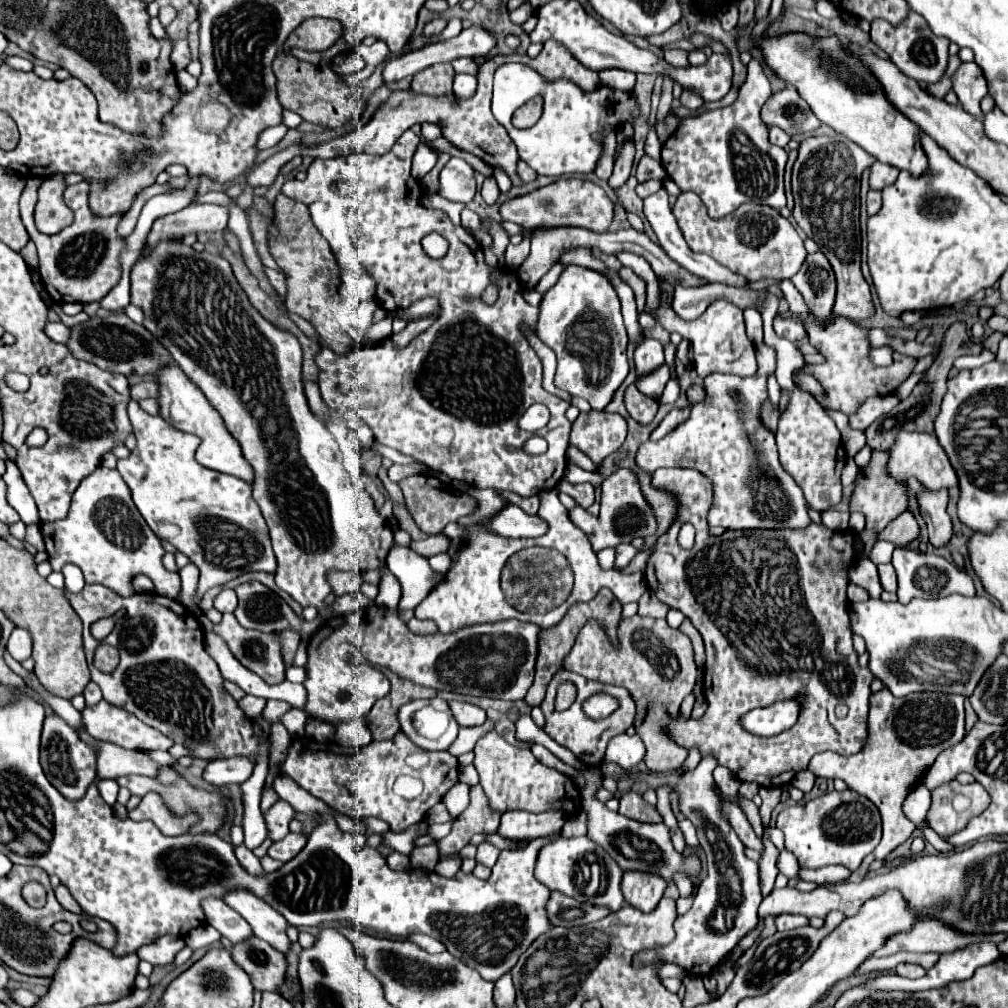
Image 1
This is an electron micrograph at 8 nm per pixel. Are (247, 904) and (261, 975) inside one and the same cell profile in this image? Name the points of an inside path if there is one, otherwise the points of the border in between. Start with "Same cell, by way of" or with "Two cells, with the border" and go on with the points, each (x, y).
Two cells, with the border (254, 936), (263, 939), (264, 941), (266, 941), (266, 943), (269, 943), (272, 947), (274, 947), (274, 949), (277, 949), (280, 953), (285, 954)

